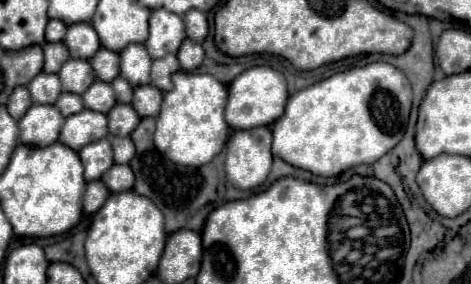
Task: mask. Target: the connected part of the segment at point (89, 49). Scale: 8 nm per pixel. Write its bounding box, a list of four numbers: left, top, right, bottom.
[64,22,100,60]

